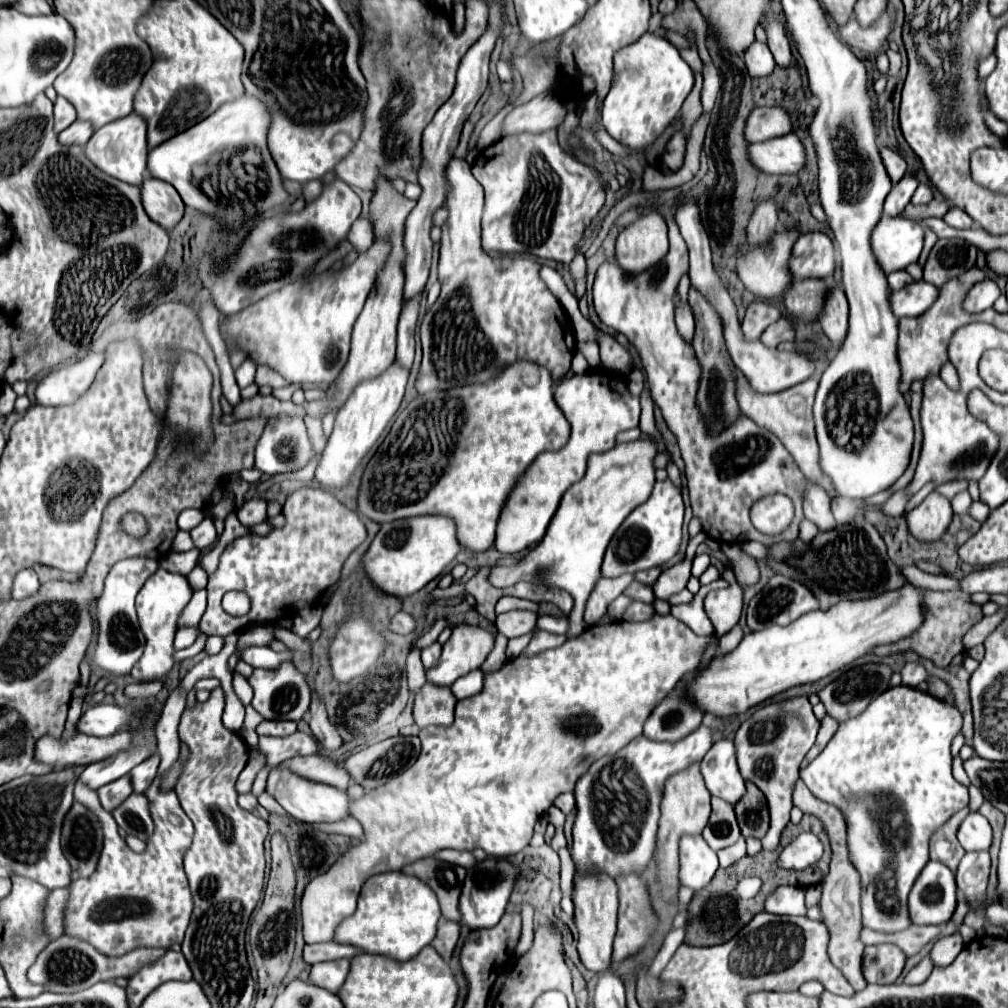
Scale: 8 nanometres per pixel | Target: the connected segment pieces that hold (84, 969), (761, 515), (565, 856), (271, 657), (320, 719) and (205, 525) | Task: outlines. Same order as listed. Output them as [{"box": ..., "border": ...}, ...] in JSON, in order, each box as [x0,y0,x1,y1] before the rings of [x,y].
[{"box":[27,935,165,993],"border":[[[61,935],[59,939],[55,939],[53,943],[49,943],[37,957],[37,961],[31,965],[31,973],[27,973],[27,979],[31,983],[43,985],[45,991],[53,991],[53,993],[77,993],[81,989],[87,989],[99,981],[113,981],[117,977],[133,977],[133,973],[137,973],[137,969],[157,961],[157,957],[161,957],[165,951],[163,949],[135,949],[123,957],[111,959],[105,957],[101,953],[97,953],[89,943],[79,941],[75,937],[67,937]]]},{"box":[751,495,793,535],"border":[[[769,495],[753,505],[751,521],[755,527],[763,527],[765,535],[783,533],[793,521],[793,503],[785,495]]]},{"box":[559,847,575,895],"border":[[[566,847],[559,850],[559,857],[561,857],[561,889],[563,889],[565,895],[571,895],[571,891],[573,891],[573,875],[575,875],[573,859],[571,859]]]},{"box":[241,647,293,669],"border":[[[247,647],[241,651],[241,659],[249,663],[251,667],[263,667],[263,669],[277,669],[283,661],[293,661],[293,651],[287,653],[275,653],[269,647]]]},{"box":[309,695,343,751],"border":[[[313,695],[313,701],[311,701],[311,721],[309,721],[309,725],[311,725],[315,739],[321,743],[323,749],[335,751],[343,743],[337,729],[331,725],[331,721],[327,717],[327,709],[325,709],[323,701],[317,695]]]},{"box":[191,517,217,549],"border":[[[205,517],[205,519],[201,521],[201,525],[197,525],[197,527],[191,531],[191,537],[193,537],[197,549],[205,549],[207,545],[211,545],[211,543],[215,541],[215,537],[217,537],[213,519],[211,519],[211,517]]]}]

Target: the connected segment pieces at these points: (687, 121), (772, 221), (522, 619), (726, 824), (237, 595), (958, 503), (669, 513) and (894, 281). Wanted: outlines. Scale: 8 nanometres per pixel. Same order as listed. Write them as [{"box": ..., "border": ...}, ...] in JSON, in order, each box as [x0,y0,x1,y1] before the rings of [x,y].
[{"box":[681,75,703,140],"border":[[[694,75],[695,82],[691,93],[688,95],[681,107],[681,117],[683,118],[682,131],[685,132],[688,140],[693,124],[701,115],[703,109],[700,101],[700,92],[703,87],[703,75]]]},{"box":[747,199,777,245],"border":[[[773,199],[761,201],[757,209],[753,209],[753,217],[749,219],[747,239],[751,245],[763,245],[769,241],[771,233],[775,233],[777,225],[777,203]]]},{"box":[497,611,537,637],"border":[[[509,611],[503,615],[497,615],[497,629],[505,637],[521,637],[525,633],[531,633],[533,627],[537,625],[537,613],[533,611]]]},{"box":[703,797,741,851],"border":[[[713,797],[711,805],[713,805],[713,813],[707,827],[703,829],[703,837],[713,851],[719,851],[723,847],[733,845],[741,837],[741,833],[739,833],[731,803],[719,797]]]},{"box":[222,591,250,616],"border":[[[230,591],[222,599],[223,609],[230,615],[241,616],[250,610],[250,599],[245,592]]]},{"box":[951,491,973,515],"border":[[[965,491],[965,493],[957,493],[957,497],[953,497],[953,501],[951,501],[951,507],[953,507],[953,511],[955,511],[955,513],[965,515],[965,513],[969,511],[971,501],[973,501],[973,499],[971,499],[969,491]]]},{"box":[603,481,683,577],"border":[[[657,481],[651,497],[639,505],[617,529],[613,535],[605,559],[603,559],[603,577],[619,577],[623,573],[637,573],[643,569],[659,567],[669,561],[681,545],[681,527],[683,527],[683,499],[681,491],[669,481]]]},{"box":[887,271,915,289],"border":[[[893,271],[891,275],[887,275],[887,281],[889,281],[889,289],[895,289],[895,287],[905,287],[909,283],[913,283],[915,279],[907,273],[907,271]]]}]

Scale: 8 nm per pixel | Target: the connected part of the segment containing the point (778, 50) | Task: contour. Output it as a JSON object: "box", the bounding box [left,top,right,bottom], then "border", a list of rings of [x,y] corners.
{"box":[767,15,791,67],"border":[[[769,15],[769,25],[767,25],[767,37],[769,37],[769,49],[777,61],[779,67],[789,67],[791,65],[791,47],[789,39],[785,35],[783,23],[779,21],[777,15]]]}

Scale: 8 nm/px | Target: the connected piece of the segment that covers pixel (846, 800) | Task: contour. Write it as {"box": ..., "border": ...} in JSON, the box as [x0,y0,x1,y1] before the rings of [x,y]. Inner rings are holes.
{"box":[801,687,969,933],"border":[[[891,687],[859,715],[839,725],[827,747],[801,771],[801,779],[811,793],[841,809],[847,823],[849,859],[861,875],[861,909],[863,927],[895,933],[911,925],[907,911],[907,895],[915,877],[929,861],[929,837],[953,813],[969,805],[967,787],[951,775],[951,741],[961,733],[961,713],[943,699],[921,693],[913,687]]]}

